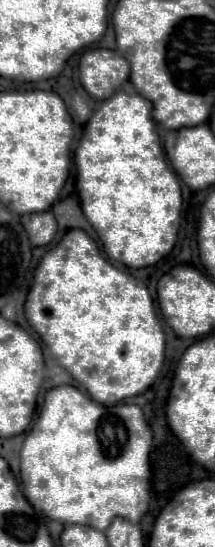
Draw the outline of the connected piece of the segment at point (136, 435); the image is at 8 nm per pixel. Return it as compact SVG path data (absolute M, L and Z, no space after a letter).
M56 386L52 390L46 392L44 396L44 404L40 410L40 416L36 420L36 424L32 426L30 434L26 436L24 444L22 444L22 452L20 452L20 478L22 478L22 490L24 496L30 500L30 504L46 514L52 520L60 520L64 524L82 524L82 526L92 526L96 530L106 530L112 522L114 516L126 518L128 522L136 524L142 514L148 510L148 476L150 476L150 466L148 466L148 458L150 458L150 446L152 446L152 430L148 426L148 422L142 416L142 410L136 404L116 404L116 406L104 406L92 398L88 398L86 394L82 394L78 388L74 386Z

